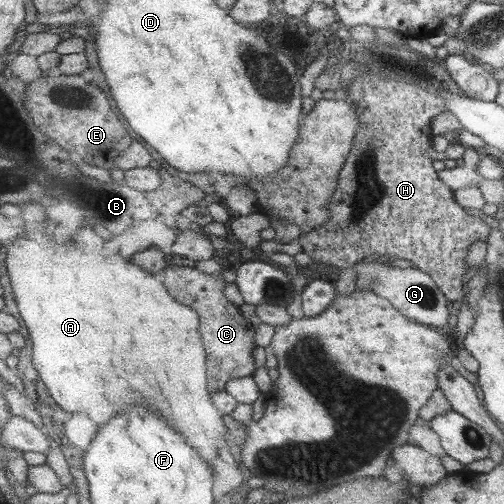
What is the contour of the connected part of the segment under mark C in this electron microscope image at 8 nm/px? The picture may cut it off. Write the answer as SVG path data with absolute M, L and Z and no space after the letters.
M169 258L169 265L167 265L163 272L161 272L160 277L162 277L162 281L167 284L167 290L171 290L171 294L175 296L175 299L178 299L179 302L183 303L185 306L190 306L193 310L197 310L200 316L200 330L203 334L204 343L207 347L207 356L208 356L208 385L210 386L210 392L211 394L220 393L226 390L227 383L230 380L233 380L235 378L243 378L246 376L253 375L253 372L255 372L255 360L253 360L253 348L255 348L255 328L243 318L243 314L241 314L241 310L239 310L239 306L237 306L235 303L231 302L230 299L227 298L226 295L226 286L228 285L227 282L225 282L225 276L223 276L222 271L212 273L212 274L206 274L205 272L201 272L198 269L195 269L195 267L187 267L187 266L172 266L170 265L170 258Z

